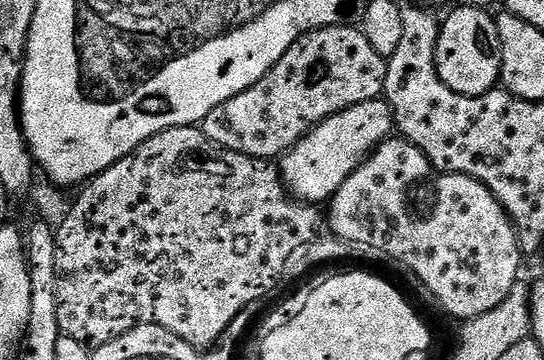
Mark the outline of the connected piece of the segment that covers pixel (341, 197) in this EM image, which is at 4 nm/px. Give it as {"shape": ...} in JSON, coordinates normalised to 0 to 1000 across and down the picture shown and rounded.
{"shape":[[[704,389],[610,542],[601,569],[603,589],[599,578],[599,611],[610,619],[608,653],[627,667],[665,672],[686,694],[708,689],[794,808],[796,828],[827,875],[840,878],[840,892],[869,889],[879,883],[879,872],[893,872],[930,839],[936,817],[952,797],[954,778],[949,775],[956,767],[956,731],[967,711],[934,586],[921,572],[904,531],[869,489],[811,486],[809,567],[801,567],[801,589],[794,589],[794,600],[765,600],[765,589],[757,589],[757,567],[750,567],[750,511],[765,511],[765,500],[779,489],[779,456],[785,447],[783,425],[750,389]]]}

